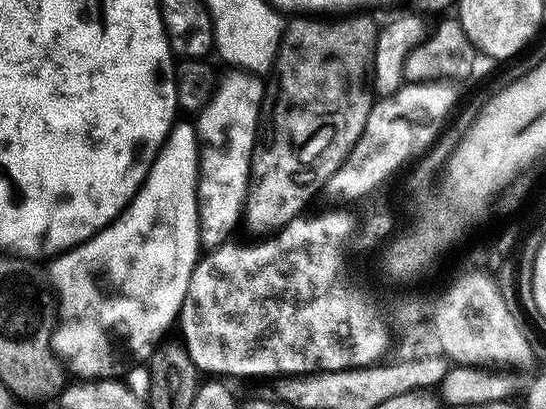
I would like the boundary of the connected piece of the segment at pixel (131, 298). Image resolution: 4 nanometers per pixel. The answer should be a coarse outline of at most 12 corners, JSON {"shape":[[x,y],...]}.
{"shape":[[199,134],[124,212],[51,260],[57,355],[147,364],[201,258]]}

